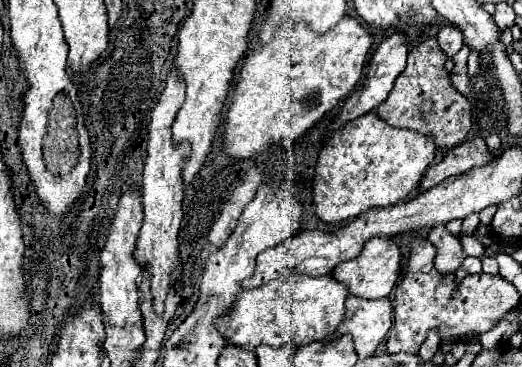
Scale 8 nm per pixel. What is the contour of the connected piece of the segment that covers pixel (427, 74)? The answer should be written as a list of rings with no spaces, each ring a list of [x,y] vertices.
[[[428,38],[410,48],[404,72],[396,78],[394,88],[390,90],[386,102],[376,108],[376,114],[390,126],[430,136],[438,148],[454,148],[466,140],[472,128],[472,114],[470,100],[452,88],[444,62],[446,56],[440,52],[436,38]]]

